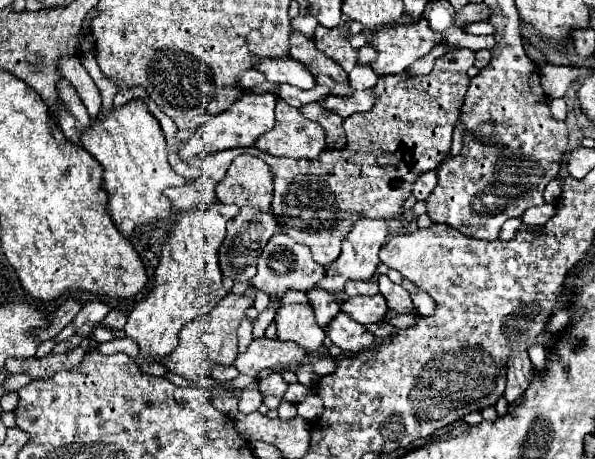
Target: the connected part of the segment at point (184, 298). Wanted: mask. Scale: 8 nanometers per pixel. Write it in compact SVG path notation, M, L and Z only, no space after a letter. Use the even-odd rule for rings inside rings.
M216 202L216 204L202 204L200 208L174 214L174 220L172 220L174 228L164 238L160 264L158 264L156 276L154 276L154 286L148 292L148 296L134 306L134 310L130 312L128 322L124 326L126 336L132 338L140 346L140 352L144 358L160 362L162 356L168 356L172 352L172 348L178 344L180 328L198 316L206 316L226 296L226 290L222 286L222 272L218 266L218 248L226 236L226 222L230 218L234 218L234 214L238 214L239 211L239 206Z

